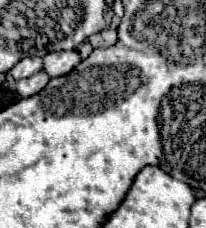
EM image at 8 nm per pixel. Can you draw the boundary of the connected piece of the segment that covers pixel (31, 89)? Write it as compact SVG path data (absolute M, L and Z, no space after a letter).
M41 71L41 73L35 73L33 77L19 79L19 81L17 81L17 93L19 93L21 97L37 95L47 83L49 83L49 75L47 75L45 71Z

